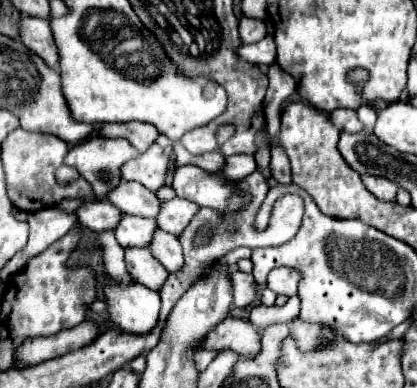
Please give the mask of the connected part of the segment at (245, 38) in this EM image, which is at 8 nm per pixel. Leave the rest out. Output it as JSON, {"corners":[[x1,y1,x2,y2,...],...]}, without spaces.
{"corners":[[240,18,240,40,244,44,258,42,266,36,266,26,258,18]]}

